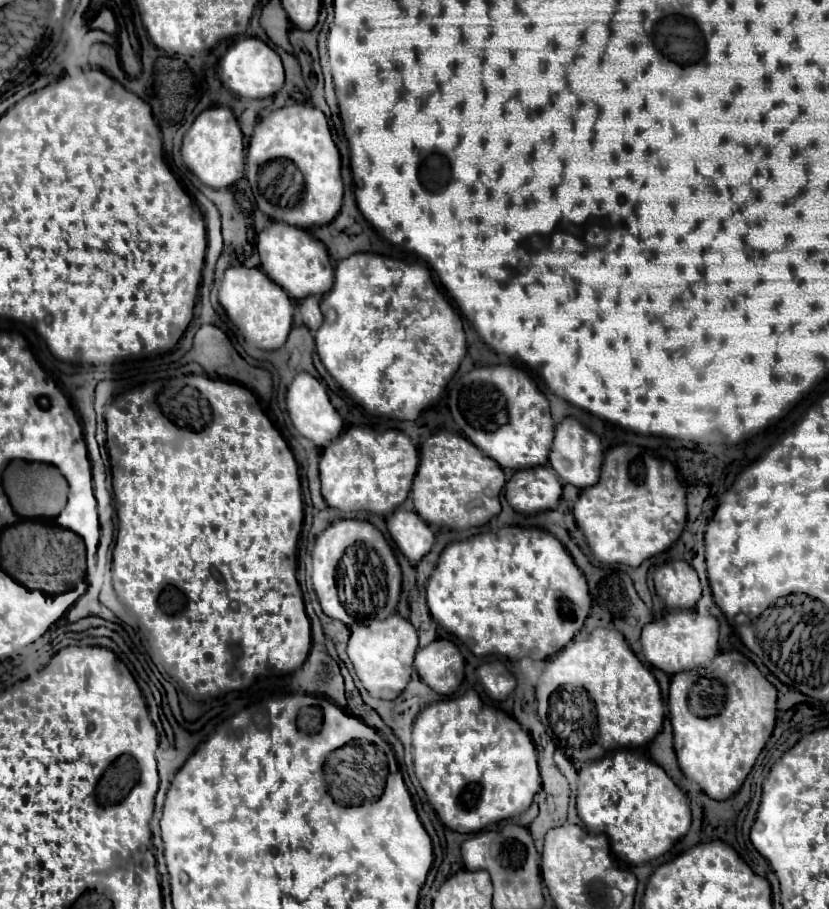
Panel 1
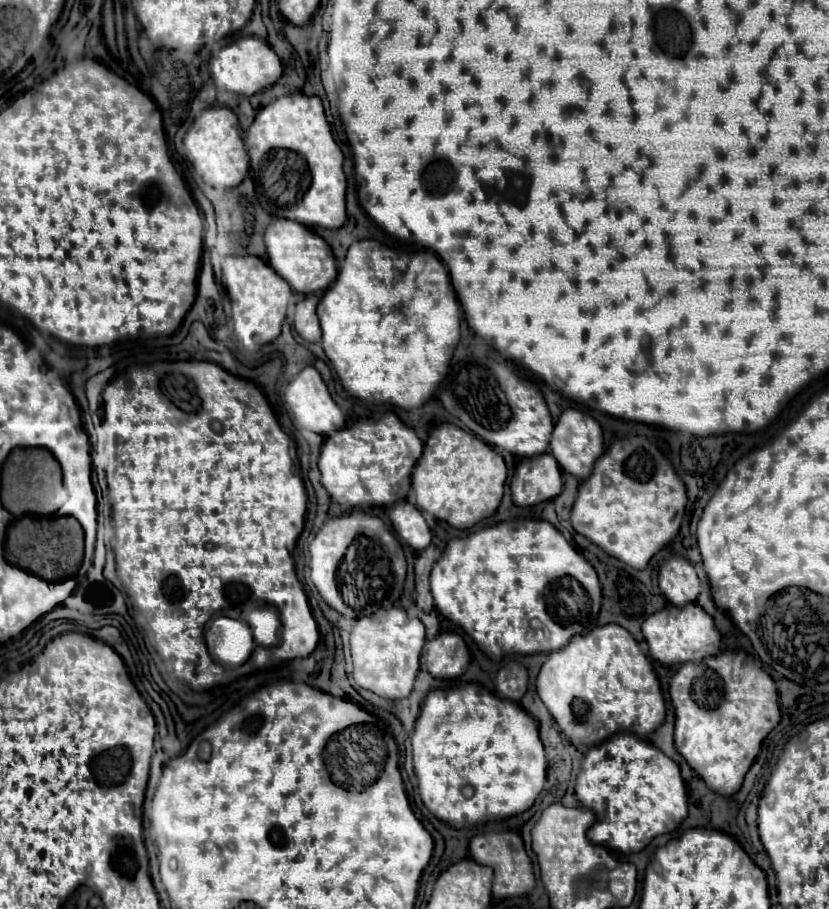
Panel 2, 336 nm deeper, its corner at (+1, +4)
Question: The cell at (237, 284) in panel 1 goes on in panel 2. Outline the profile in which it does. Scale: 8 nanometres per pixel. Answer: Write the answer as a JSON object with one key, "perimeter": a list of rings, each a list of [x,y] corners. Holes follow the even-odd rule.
{"perimeter":[[[245,255],[229,257],[223,261],[221,283],[231,299],[235,333],[247,351],[257,351],[265,343],[271,343],[279,337],[291,297],[291,287],[283,277],[277,277],[277,273],[273,273],[273,269],[269,269],[263,259],[255,255]]]}

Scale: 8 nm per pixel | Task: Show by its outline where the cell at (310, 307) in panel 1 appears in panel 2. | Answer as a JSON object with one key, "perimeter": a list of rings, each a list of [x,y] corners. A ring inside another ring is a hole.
{"perimeter":[[[307,295],[303,301],[297,303],[297,309],[295,309],[295,331],[309,343],[321,341],[319,319],[315,313],[317,303],[319,303],[317,295]]]}

